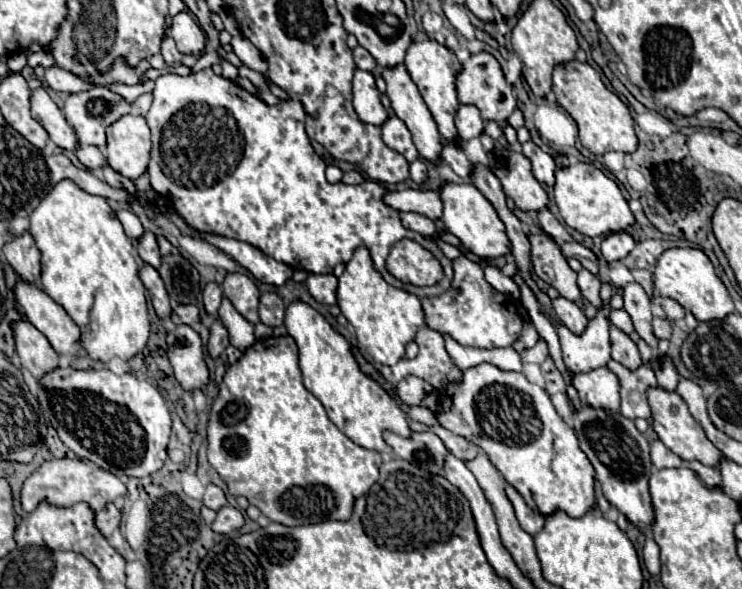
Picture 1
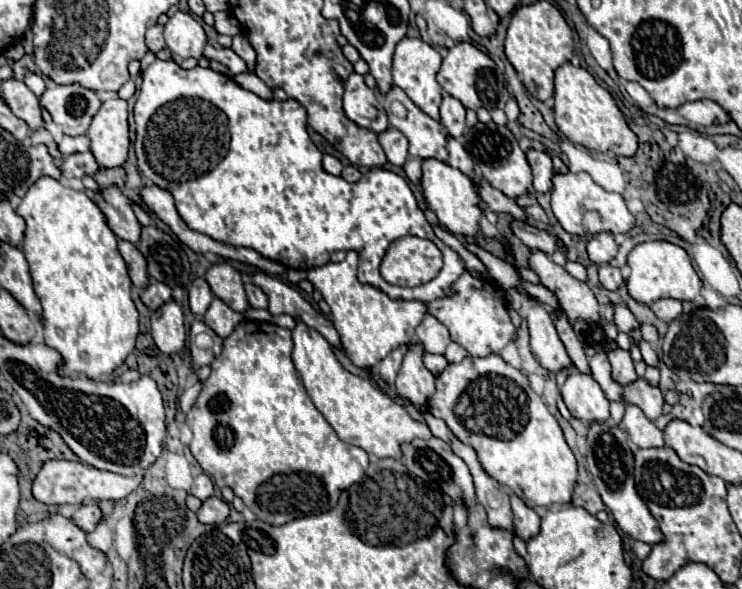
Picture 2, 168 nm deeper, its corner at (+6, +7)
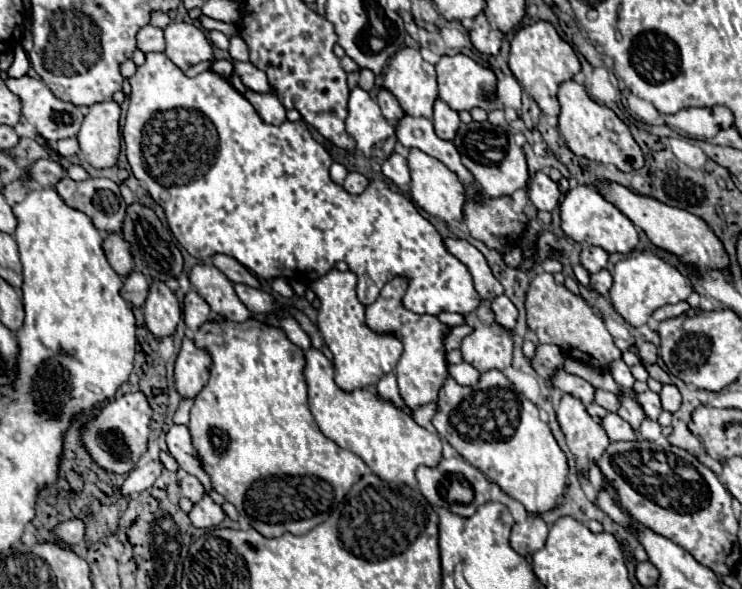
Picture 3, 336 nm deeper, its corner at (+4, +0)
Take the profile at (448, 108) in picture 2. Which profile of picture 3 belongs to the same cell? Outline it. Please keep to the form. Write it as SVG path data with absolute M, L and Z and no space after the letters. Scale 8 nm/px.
M437 100L435 102L433 124L435 124L435 132L437 132L439 138L453 140L455 134L457 134L459 124L461 124L461 120L459 120L459 114L455 110L449 110L449 106L445 106L445 102Z

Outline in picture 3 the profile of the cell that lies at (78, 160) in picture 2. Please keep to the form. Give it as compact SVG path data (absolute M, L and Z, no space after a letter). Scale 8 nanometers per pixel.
M39 160L29 168L29 178L37 180L43 186L55 186L61 178L67 176L67 164L55 160Z

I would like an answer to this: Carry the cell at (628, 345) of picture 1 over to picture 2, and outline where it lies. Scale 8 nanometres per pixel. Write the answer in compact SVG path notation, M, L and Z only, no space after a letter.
M623 349L609 351L609 361L611 361L611 379L615 383L631 385L639 379L635 369L633 369L633 359L627 351L623 351Z

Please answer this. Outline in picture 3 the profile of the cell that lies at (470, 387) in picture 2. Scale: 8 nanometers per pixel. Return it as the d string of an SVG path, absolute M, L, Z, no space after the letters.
M501 370L483 372L475 386L461 386L455 382L453 376L449 376L439 390L433 426L469 464L479 468L491 482L499 484L503 492L507 492L511 498L519 500L527 508L527 512L543 514L563 502L569 474L567 456L553 438L551 428L539 418L539 408L515 390Z

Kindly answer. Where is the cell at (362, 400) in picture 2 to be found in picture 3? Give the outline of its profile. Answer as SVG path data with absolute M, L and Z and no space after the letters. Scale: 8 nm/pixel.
M309 348L305 350L305 380L307 380L307 388L309 388L309 408L321 428L321 432L333 440L337 446L351 450L353 454L357 454L381 480L385 482L397 482L397 484L409 484L415 486L415 468L425 464L425 466L435 466L441 460L441 440L437 434L427 432L425 428L421 428L409 414L405 414L403 410L395 408L393 404L385 404L379 402L377 396L369 390L353 390L353 392L345 392L341 390L335 380L333 380L333 366L331 362L323 356L321 350L317 348Z

